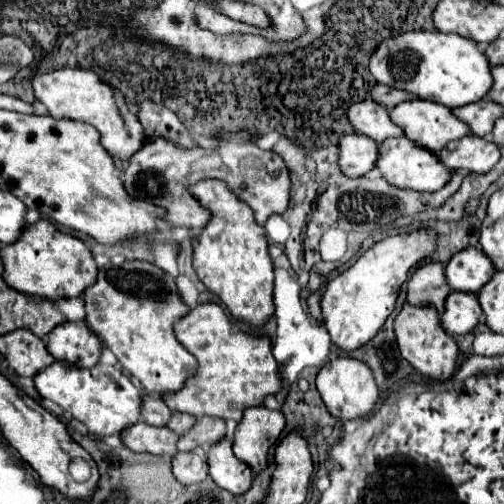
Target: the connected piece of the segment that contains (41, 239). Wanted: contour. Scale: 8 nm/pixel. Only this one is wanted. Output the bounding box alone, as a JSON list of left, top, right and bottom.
[1,219,97,301]

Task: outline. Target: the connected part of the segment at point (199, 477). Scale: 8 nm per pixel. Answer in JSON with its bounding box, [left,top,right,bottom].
[173,449,207,485]

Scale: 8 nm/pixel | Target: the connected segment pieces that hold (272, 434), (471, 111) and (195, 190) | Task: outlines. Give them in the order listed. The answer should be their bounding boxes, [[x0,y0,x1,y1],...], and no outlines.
[[233,405,285,471],[453,99,503,137],[189,179,275,325]]

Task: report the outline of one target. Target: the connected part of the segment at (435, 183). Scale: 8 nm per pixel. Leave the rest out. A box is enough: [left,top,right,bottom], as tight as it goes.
[377,137,453,191]

